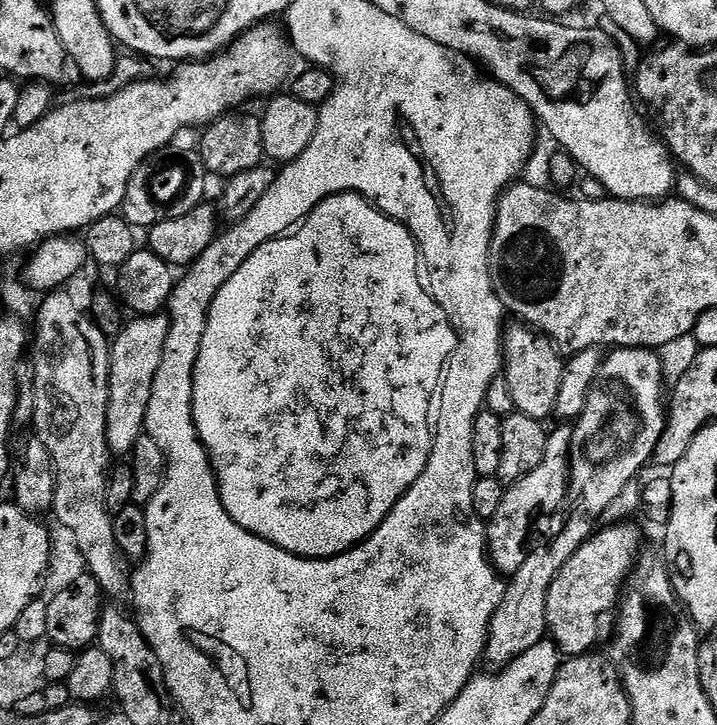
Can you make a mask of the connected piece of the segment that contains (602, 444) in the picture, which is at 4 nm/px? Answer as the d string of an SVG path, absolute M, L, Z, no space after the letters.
M618 348L609 351L600 361L600 369L590 386L590 394L586 398L586 410L574 421L572 441L568 451L568 494L566 512L568 517L560 524L560 529L549 538L548 544L541 548L533 547L528 553L526 562L507 581L504 597L494 610L492 621L488 627L488 641L484 644L485 661L503 666L509 664L530 646L538 646L548 635L548 619L546 618L546 598L550 594L550 586L554 586L554 578L558 578L558 570L566 566L568 559L587 542L589 536L597 531L598 525L605 519L609 506L626 490L628 484L637 479L636 475L644 468L644 463L651 461L656 454L658 438L662 438L666 419L666 381L659 351L650 348Z

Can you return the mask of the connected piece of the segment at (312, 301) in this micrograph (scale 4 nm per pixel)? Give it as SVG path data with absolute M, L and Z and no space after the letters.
M342 192L338 196L329 196L309 216L304 217L299 227L291 234L282 235L278 240L266 242L261 248L254 250L254 254L250 254L250 258L246 258L246 262L242 262L242 266L238 266L236 273L224 283L222 290L218 290L218 294L210 306L206 330L202 334L202 346L198 350L198 362L192 375L194 378L194 398L192 399L194 422L212 463L212 469L216 475L216 490L220 494L220 501L226 514L230 514L230 518L234 522L238 522L238 526L242 526L250 534L254 534L290 554L309 560L327 560L330 556L340 556L343 552L349 552L351 548L355 548L367 536L372 536L374 530L378 530L378 526L382 526L384 519L394 510L397 502L408 493L408 488L414 486L414 482L418 482L422 470L426 470L426 462L432 453L432 437L434 435L434 428L430 423L434 416L434 397L437 395L441 380L444 379L444 370L448 366L448 359L456 349L456 341L456 331L448 321L448 315L442 310L442 306L438 306L436 299L429 294L425 281L422 279L422 261L420 250L416 246L416 239L408 233L406 226L402 226L396 220L391 220L385 212L378 211L374 205L368 203L364 197L356 195L355 192Z

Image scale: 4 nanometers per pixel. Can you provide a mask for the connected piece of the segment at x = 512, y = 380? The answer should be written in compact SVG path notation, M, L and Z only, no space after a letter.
M512 322L512 325L509 323L504 329L504 339L502 343L504 345L504 366L502 369L502 375L504 381L506 381L506 383L510 386L510 398L514 398L516 411L526 414L530 418L534 418L535 420L539 420L541 422L547 421L547 416L551 417L553 413L555 413L556 403L558 402L558 386L562 386L562 374L564 373L565 361L562 359L561 353L547 336L541 336L535 328L529 328L528 325L523 322Z

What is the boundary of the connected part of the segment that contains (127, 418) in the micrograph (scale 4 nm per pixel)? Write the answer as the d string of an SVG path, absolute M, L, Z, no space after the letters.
M157 314L152 316L139 316L130 319L128 325L126 323L116 332L114 339L110 344L110 351L112 357L110 358L110 378L108 379L108 405L106 406L106 442L108 443L109 453L116 458L124 458L132 452L135 443L138 442L140 436L145 435L144 423L146 422L146 410L150 406L150 394L154 390L154 378L158 374L158 366L162 366L162 354L164 353L164 347L166 346L166 338L168 337L168 318L167 315Z

